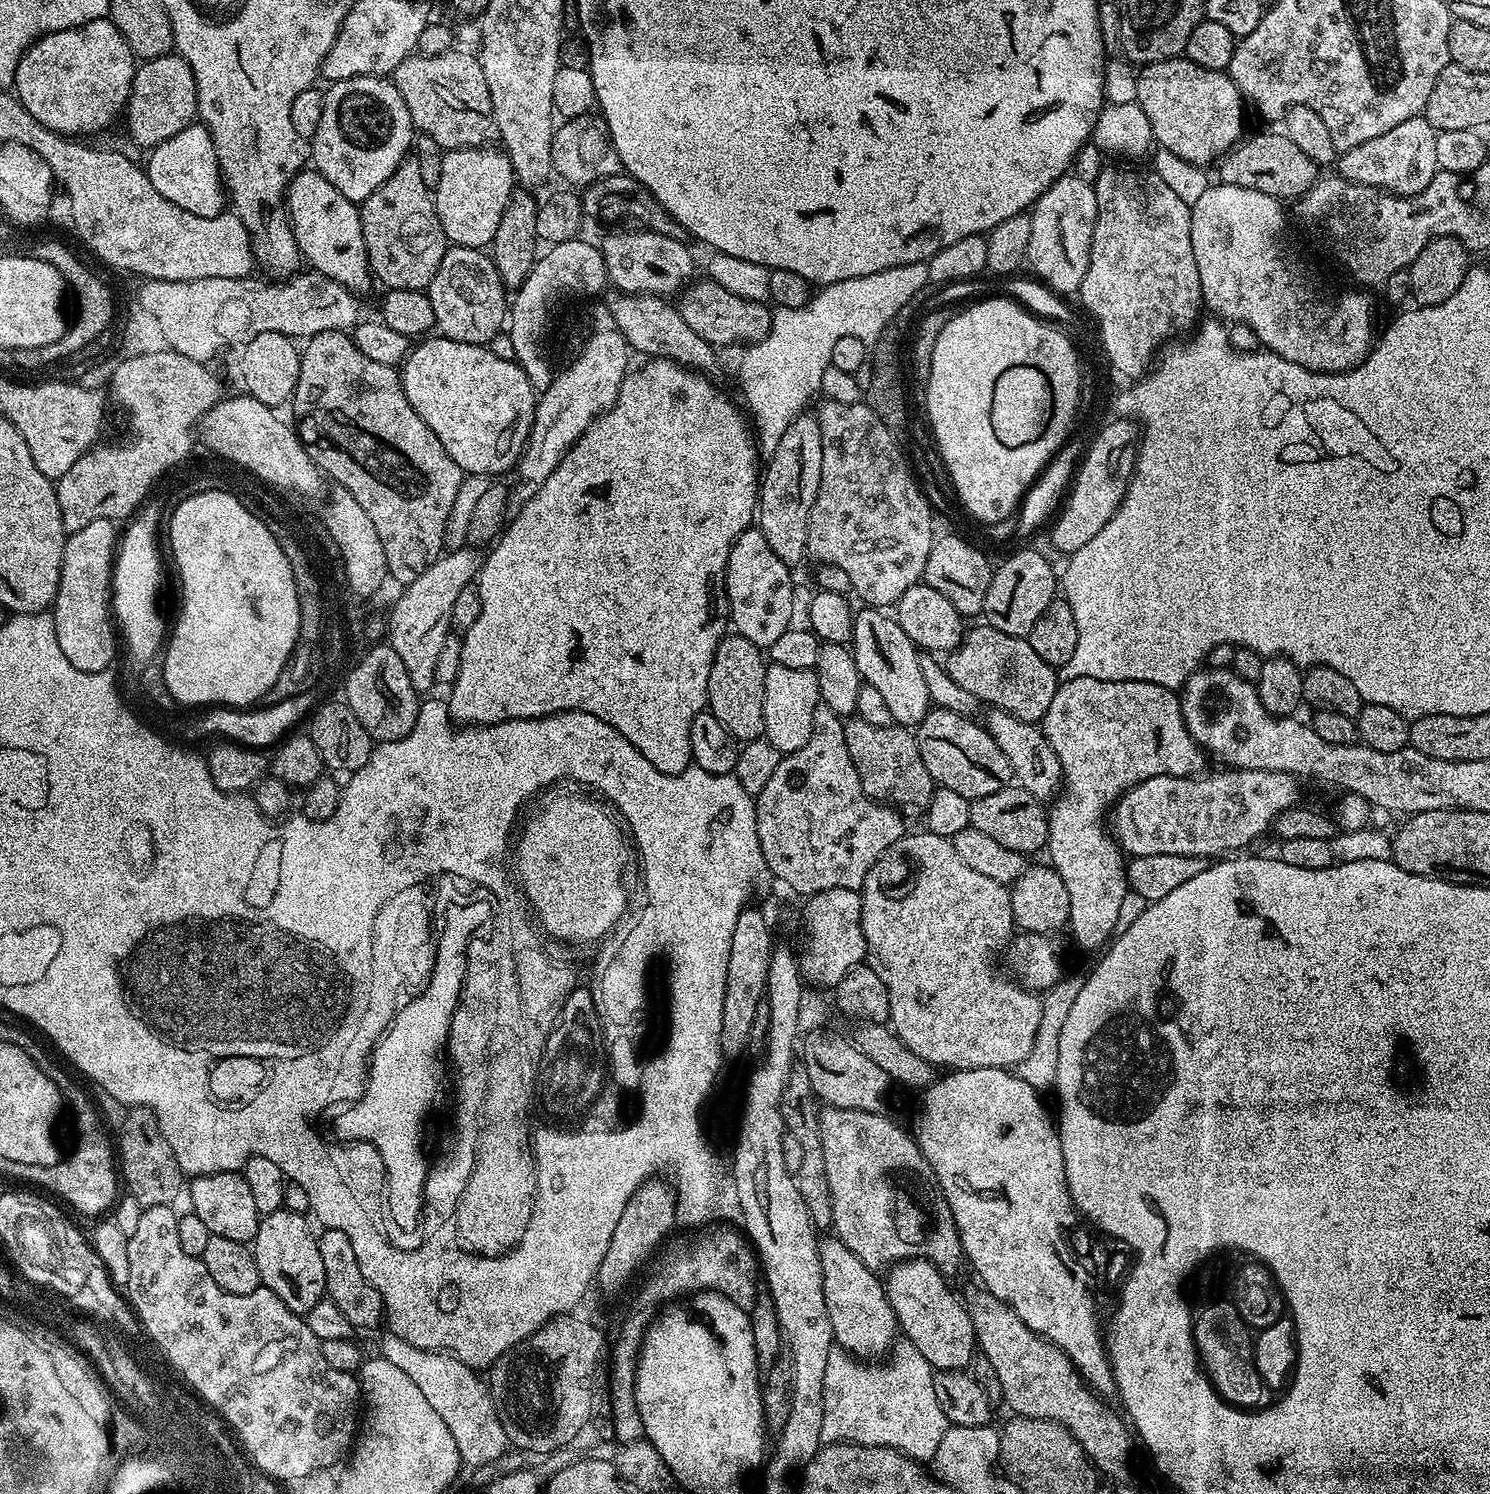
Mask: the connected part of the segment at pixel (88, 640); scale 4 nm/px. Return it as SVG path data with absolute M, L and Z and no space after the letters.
M101 518L94 522L89 522L87 526L82 526L82 530L71 533L64 541L64 557L62 558L62 574L58 582L58 590L56 591L56 603L52 605L50 611L52 621L54 622L54 630L58 634L58 646L62 646L62 654L66 654L66 658L70 658L73 666L78 666L78 670L83 672L107 672L113 666L112 659L116 656L116 640L118 644L118 628L114 623L114 609L112 607L112 574L114 571L114 553L118 548L118 528L116 528L111 519Z

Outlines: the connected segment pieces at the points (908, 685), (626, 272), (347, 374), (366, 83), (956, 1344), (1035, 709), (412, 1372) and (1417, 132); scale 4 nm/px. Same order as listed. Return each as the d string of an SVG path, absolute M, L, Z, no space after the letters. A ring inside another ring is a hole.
M876 608L857 611L852 621L850 651L860 671L861 681L882 693L893 721L900 726L918 726L930 711L930 701L926 694L926 681L922 678L918 645L910 639L906 630L902 630L900 623L889 613L887 616Z
M612 230L598 244L604 256L604 271L607 279L616 287L617 293L630 292L650 296L671 297L679 293L693 279L692 252L684 240L666 238L657 232L643 230Z
M347 331L314 334L307 337L305 344L308 345L303 345L300 352L301 369L298 370L295 395L290 404L290 407L292 406L293 410L300 415L300 428L298 427L300 440L307 446L310 458L321 473L327 479L329 476L330 479L336 480L332 482L345 488L354 498L354 502L358 502L358 506L362 506L362 510L366 510L366 514L370 514L370 522L374 522L374 530L378 530L378 538L382 538L382 550L386 550L386 566L389 577L393 581L396 579L400 586L407 586L410 582L414 582L414 578L418 578L418 574L425 572L434 561L440 559L445 551L443 531L446 530L447 516L450 514L454 498L457 497L458 488L466 473L458 466L458 462L454 462L454 458L450 458L450 454L446 454L446 446L442 446L442 442L438 442L438 434L434 434L434 430L430 430L430 426L426 426L426 422L422 422L422 418L418 418L414 406L410 406L410 402L406 398L404 387L400 381L400 372L396 368L382 366L382 362L374 362L374 358L366 358L366 354L362 354L362 350L358 350L358 346L352 341L351 335Z
M359 76L349 80L337 80L329 83L327 87L328 93L325 94L324 105L320 108L320 121L316 124L316 133L310 136L312 146L310 160L314 165L315 171L320 172L322 178L326 178L326 182L330 182L330 186L334 186L334 190L338 190L338 194L346 194L346 198L350 198L353 202L363 202L367 196L374 194L374 190L378 190L378 186L382 186L382 182L386 182L386 178L390 178L390 174L394 174L394 170L398 170L398 166L409 155L410 149L414 144L414 125L411 120L410 110L407 109L402 94L399 93L393 81L388 78Z
M909 1258L896 1261L887 1269L886 1275L882 1280L884 1293L888 1296L888 1302L894 1310L903 1339L909 1340L918 1350L918 1354L922 1354L922 1358L926 1358L926 1362L932 1364L933 1369L967 1369L969 1367L967 1364L972 1360L972 1351L975 1353L978 1348L976 1331L970 1322L967 1307L948 1289L949 1281L943 1274L926 1258Z
M987 622L965 631L958 647L947 653L946 667L950 678L974 694L977 702L985 700L985 705L1000 708L1027 724L1039 725L1043 721L1058 687L1057 669L1042 662L1025 637L1002 634Z
M385 1335L380 1344L379 1355L386 1362L398 1366L422 1390L426 1402L434 1406L438 1418L446 1422L446 1430L454 1434L454 1442L458 1446L461 1461L470 1467L477 1467L499 1458L508 1449L508 1436L498 1422L497 1411L494 1410L492 1396L488 1392L487 1383L479 1373L466 1366L457 1356L443 1350L431 1352L418 1346L410 1346L406 1338Z
M1423 115L1410 118L1394 126L1394 130L1386 130L1386 134L1378 134L1378 138L1362 142L1362 146L1354 146L1339 153L1339 175L1350 182L1383 188L1396 196L1418 194L1436 177L1439 169L1436 135L1436 129Z

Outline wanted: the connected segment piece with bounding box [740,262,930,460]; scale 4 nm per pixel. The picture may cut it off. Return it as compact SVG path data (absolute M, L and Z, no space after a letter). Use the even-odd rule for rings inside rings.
M927 263L894 266L890 270L878 270L878 274L866 274L862 278L846 278L833 284L825 284L804 308L776 308L773 311L770 330L766 336L749 343L740 356L740 392L744 395L745 402L752 407L754 440L763 459L767 460L773 456L790 422L794 422L794 418L807 409L804 407L807 406L808 399L821 391L822 374L832 363L838 338L858 338L865 342L875 342L886 332L887 324L924 287L929 287L929 284Z

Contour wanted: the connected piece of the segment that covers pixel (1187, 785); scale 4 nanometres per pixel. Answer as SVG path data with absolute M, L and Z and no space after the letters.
M1232 768L1224 770L1228 772L1212 772L1209 776L1205 774L1193 774L1191 776L1155 776L1149 780L1144 780L1141 784L1125 792L1116 801L1110 812L1110 831L1112 839L1120 845L1121 849L1129 857L1133 856L1153 856L1154 854L1186 854L1187 856L1206 856L1209 858L1220 858L1225 854L1235 853L1242 850L1246 844L1250 843L1255 836L1260 836L1264 831L1269 831L1270 825L1275 821L1278 814L1282 814L1287 808L1297 807L1300 796L1300 788L1297 777L1289 772L1275 772L1274 770L1250 770L1249 768Z

